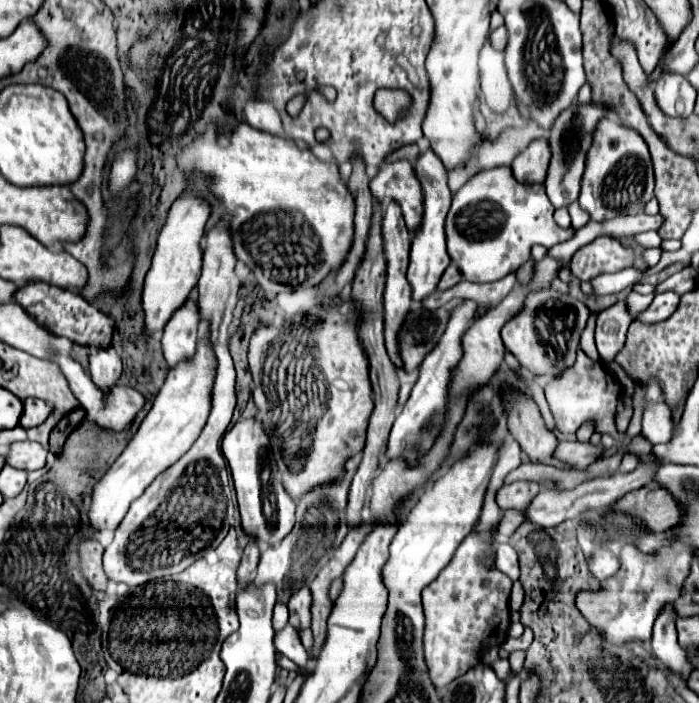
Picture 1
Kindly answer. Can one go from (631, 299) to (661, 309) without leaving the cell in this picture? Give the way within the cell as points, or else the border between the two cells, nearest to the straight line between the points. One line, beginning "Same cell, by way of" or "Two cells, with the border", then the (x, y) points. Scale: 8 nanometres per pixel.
Two cells, with the border (636, 320), (638, 316), (644, 314), (644, 312), (649, 308), (649, 305), (652, 305), (655, 295)

